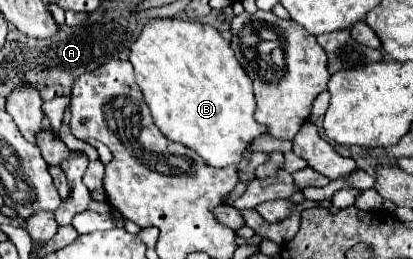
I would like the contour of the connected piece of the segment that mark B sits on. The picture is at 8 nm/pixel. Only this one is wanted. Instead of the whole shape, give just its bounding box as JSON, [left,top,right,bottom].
[130,18,266,168]

